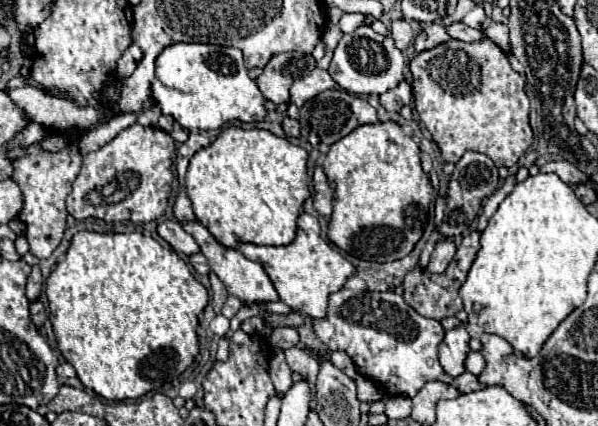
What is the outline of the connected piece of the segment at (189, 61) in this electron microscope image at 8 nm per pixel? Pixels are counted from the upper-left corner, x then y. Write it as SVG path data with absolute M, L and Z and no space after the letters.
M201 43L169 45L157 59L151 95L163 113L171 115L189 131L219 129L229 121L257 123L267 117L265 97L255 81L247 75L241 51L233 47Z

